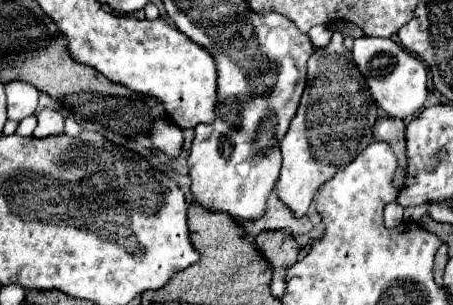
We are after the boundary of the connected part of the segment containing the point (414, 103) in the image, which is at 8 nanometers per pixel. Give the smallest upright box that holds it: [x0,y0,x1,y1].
[353,37,427,119]

